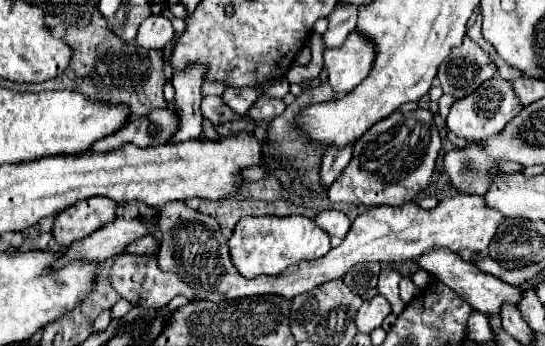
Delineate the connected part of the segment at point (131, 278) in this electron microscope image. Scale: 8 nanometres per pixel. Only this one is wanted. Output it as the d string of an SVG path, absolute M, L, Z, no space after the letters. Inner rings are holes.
M123 254L115 260L111 268L111 284L113 288L127 298L133 306L147 306L147 308L161 308L169 304L175 296L183 294L187 298L195 298L193 288L189 288L177 274L173 272L161 272L157 258L149 254Z

